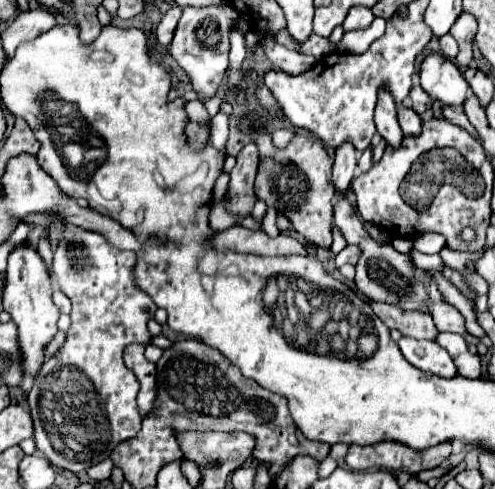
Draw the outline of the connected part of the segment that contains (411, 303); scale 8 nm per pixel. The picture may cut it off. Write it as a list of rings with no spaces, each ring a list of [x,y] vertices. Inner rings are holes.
[[[336,196],[334,202],[336,202],[336,206],[334,206],[334,224],[340,228],[346,242],[356,244],[362,252],[362,256],[356,264],[356,278],[354,278],[356,288],[364,296],[368,296],[370,300],[398,304],[400,308],[406,308],[406,310],[430,310],[440,332],[458,332],[470,342],[470,336],[464,330],[464,316],[444,300],[444,296],[440,294],[440,290],[436,288],[432,278],[424,270],[418,270],[410,262],[408,254],[400,254],[398,250],[394,250],[392,244],[374,242],[374,238],[370,238],[368,232],[364,230],[364,224],[362,224],[360,216],[356,214],[356,210],[352,208],[352,204],[348,202],[346,196]]]

